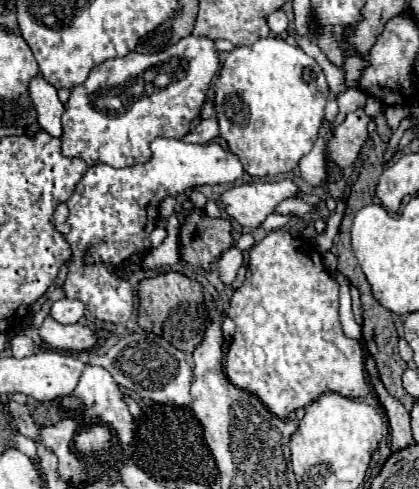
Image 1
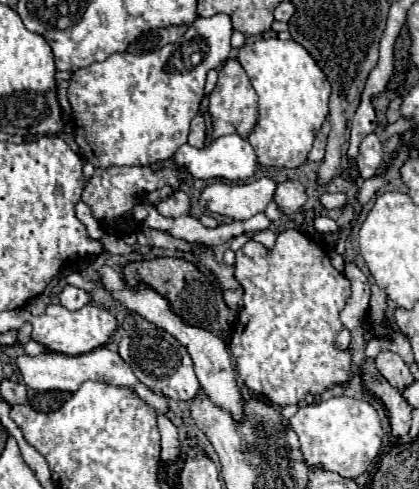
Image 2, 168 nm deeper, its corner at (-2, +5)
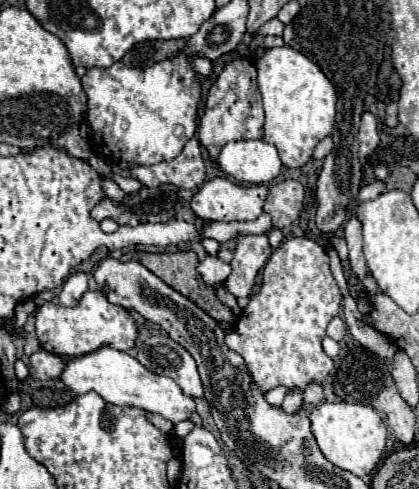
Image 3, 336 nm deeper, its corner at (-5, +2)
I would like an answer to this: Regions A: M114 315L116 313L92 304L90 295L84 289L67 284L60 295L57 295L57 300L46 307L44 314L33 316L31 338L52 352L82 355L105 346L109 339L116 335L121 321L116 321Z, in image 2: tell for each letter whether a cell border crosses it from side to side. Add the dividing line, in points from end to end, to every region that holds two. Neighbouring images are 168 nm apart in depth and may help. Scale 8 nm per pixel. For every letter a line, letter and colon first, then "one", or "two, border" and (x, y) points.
A: two, border (57, 299), (69, 310), (75, 310), (88, 302), (90, 303)

